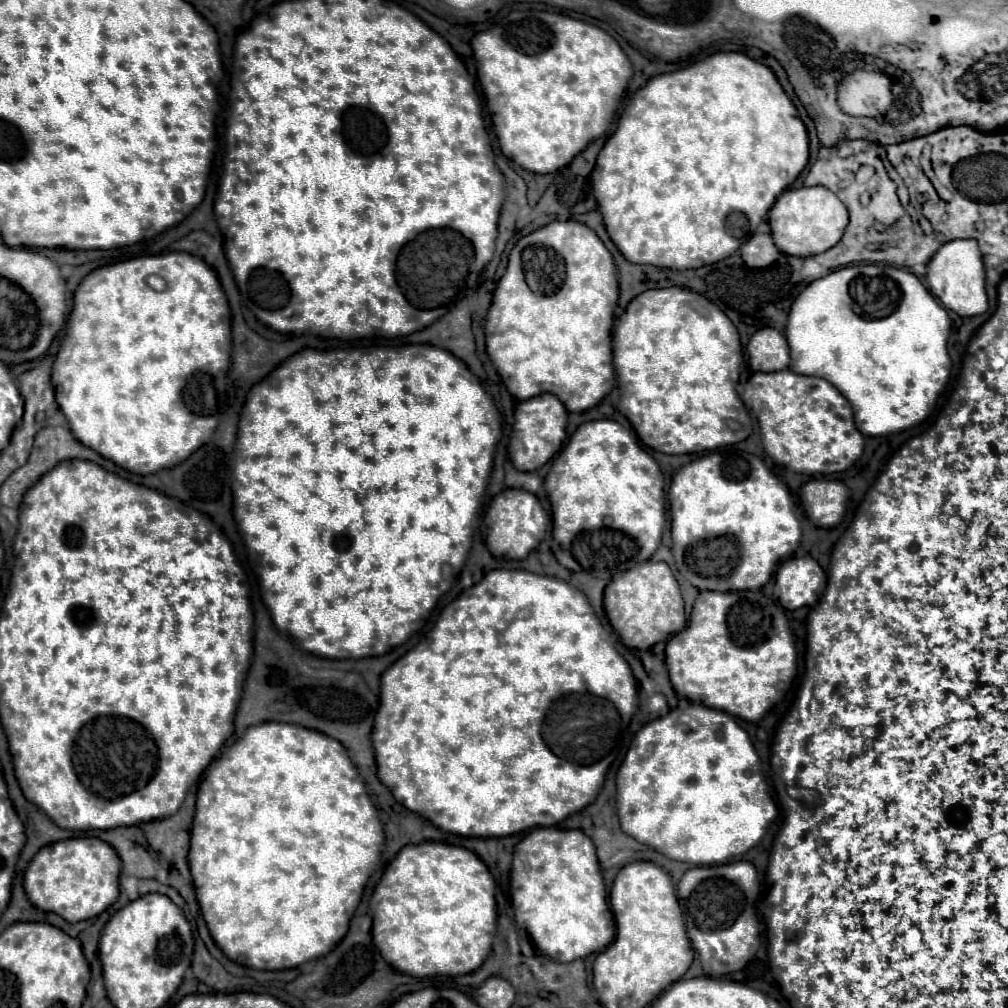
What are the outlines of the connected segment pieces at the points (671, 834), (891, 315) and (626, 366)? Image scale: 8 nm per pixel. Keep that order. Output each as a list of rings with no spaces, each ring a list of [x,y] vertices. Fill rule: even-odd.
[[[693,703],[685,709],[673,709],[635,733],[617,771],[617,815],[621,829],[675,861],[689,865],[727,863],[731,857],[757,845],[777,815],[777,805],[767,791],[763,775],[751,775],[755,765],[759,765],[759,757],[751,739],[731,715]]]
[[[855,264],[837,269],[813,283],[809,283],[797,303],[793,301],[785,337],[791,347],[791,371],[799,375],[823,377],[835,385],[851,403],[855,413],[855,425],[863,435],[879,437],[891,435],[913,425],[919,425],[935,407],[937,397],[945,389],[945,383],[951,373],[951,359],[947,355],[949,339],[949,317],[947,311],[933,299],[933,295],[921,285],[921,281],[903,269],[891,265]],[[855,277],[869,279],[887,279],[893,281],[899,289],[897,297],[887,297],[887,315],[877,319],[865,319],[853,311],[853,299],[849,295],[849,285]]]
[[[685,287],[643,291],[627,305],[627,313],[614,321],[612,349],[621,393],[617,409],[631,421],[647,447],[669,455],[703,453],[739,443],[751,435],[749,413],[735,390],[738,365],[743,360],[739,333],[729,317],[707,297]]]

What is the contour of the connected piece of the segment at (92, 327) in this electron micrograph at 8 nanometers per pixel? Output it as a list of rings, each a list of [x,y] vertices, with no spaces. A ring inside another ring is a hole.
[[[163,253],[163,255],[147,255],[147,257],[135,257],[135,259],[127,259],[115,265],[105,265],[99,267],[95,271],[91,271],[77,287],[75,295],[73,295],[73,311],[69,315],[69,321],[65,325],[65,337],[61,339],[59,345],[59,353],[55,357],[53,363],[53,375],[51,375],[51,383],[55,389],[55,399],[59,403],[59,409],[63,411],[71,433],[75,435],[77,441],[81,441],[85,447],[97,451],[99,455],[103,455],[105,459],[111,459],[113,463],[117,463],[119,467],[139,473],[139,475],[149,475],[155,473],[159,469],[167,469],[167,467],[175,467],[181,461],[185,461],[195,449],[199,449],[201,445],[205,445],[213,431],[218,425],[217,415],[199,415],[190,411],[183,403],[183,387],[187,383],[187,379],[197,373],[203,371],[212,376],[223,369],[229,367],[229,359],[231,359],[231,313],[229,313],[229,305],[227,305],[227,297],[221,289],[221,283],[215,275],[215,271],[197,255],[191,253]]]

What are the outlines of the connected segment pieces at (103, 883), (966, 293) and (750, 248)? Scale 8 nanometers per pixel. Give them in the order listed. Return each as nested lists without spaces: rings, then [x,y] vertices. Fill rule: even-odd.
[[[71,839],[45,845],[25,871],[25,893],[41,911],[53,911],[69,923],[103,913],[119,897],[121,861],[115,849],[99,839]]]
[[[955,239],[945,243],[933,259],[927,263],[927,285],[939,301],[955,311],[961,317],[981,315],[987,311],[987,293],[985,293],[985,267],[983,267],[983,255],[977,247],[975,239]]]
[[[755,233],[749,241],[745,241],[741,245],[741,257],[747,267],[763,269],[763,267],[769,267],[771,263],[777,261],[779,251],[777,251],[771,235]]]

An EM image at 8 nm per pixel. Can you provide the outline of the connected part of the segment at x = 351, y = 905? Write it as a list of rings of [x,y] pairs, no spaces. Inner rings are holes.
[[[261,723],[261,725],[249,727],[241,739],[222,748],[221,754],[210,764],[209,773],[205,775],[197,791],[197,807],[195,807],[193,829],[191,829],[189,869],[193,875],[197,901],[199,901],[203,919],[207,921],[211,937],[229,959],[253,969],[267,969],[267,971],[291,969],[309,959],[321,957],[345,937],[349,929],[349,919],[361,901],[363,889],[375,865],[379,863],[383,839],[385,835],[383,835],[381,821],[377,817],[377,809],[369,803],[359,771],[351,763],[345,747],[337,739],[331,739],[319,731],[305,729],[301,725],[289,725],[289,723]]]

